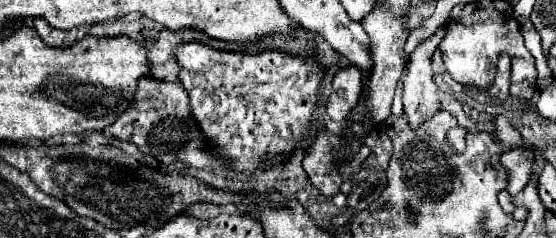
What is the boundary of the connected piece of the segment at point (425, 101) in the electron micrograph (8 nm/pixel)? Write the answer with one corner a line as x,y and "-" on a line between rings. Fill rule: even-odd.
439,28
429,40
421,42
407,64
407,78
403,82
403,104
413,130
417,130
429,116
441,110
437,86
433,82
431,56
445,32
445,28

